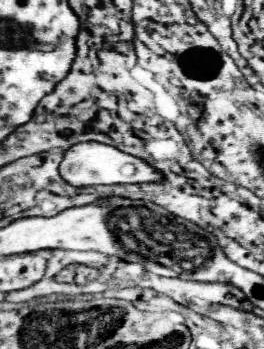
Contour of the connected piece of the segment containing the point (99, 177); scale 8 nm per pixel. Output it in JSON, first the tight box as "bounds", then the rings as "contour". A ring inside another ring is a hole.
{"bounds":[60,143,160,187],"contour":[[[76,143],[72,145],[62,163],[60,163],[60,175],[64,181],[68,181],[74,187],[88,187],[88,185],[112,185],[112,183],[146,183],[146,181],[160,181],[160,173],[156,173],[152,167],[148,167],[142,159],[132,157],[128,153],[122,153],[114,145],[106,143]]]}

